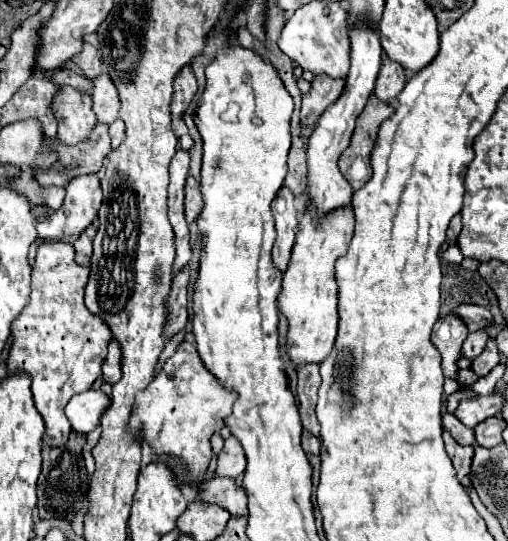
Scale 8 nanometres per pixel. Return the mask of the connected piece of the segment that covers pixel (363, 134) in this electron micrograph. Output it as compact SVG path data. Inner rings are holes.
M370 95L364 111L360 113L360 117L356 119L356 129L352 133L350 145L346 147L346 151L342 153L338 165L342 175L352 183L354 189L358 189L362 185L362 181L354 181L348 175L348 161L354 161L358 155L360 157L370 157L374 145L376 145L376 137L378 137L378 129L382 125L382 121L386 121L390 115L394 113L394 107L386 101L380 101L376 95Z

